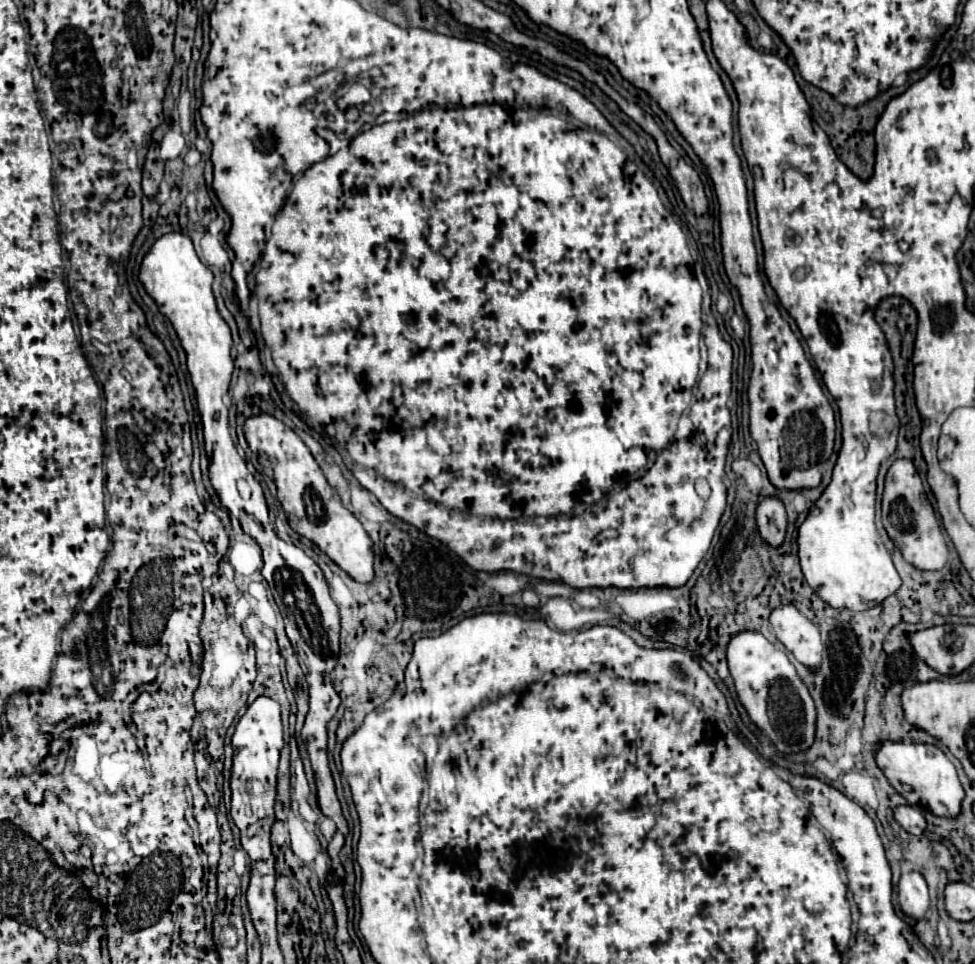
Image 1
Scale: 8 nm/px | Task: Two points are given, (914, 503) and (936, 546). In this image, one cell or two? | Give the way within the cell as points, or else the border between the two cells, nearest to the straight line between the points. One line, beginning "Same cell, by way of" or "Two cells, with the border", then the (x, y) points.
Same cell, by way of (921, 526)

